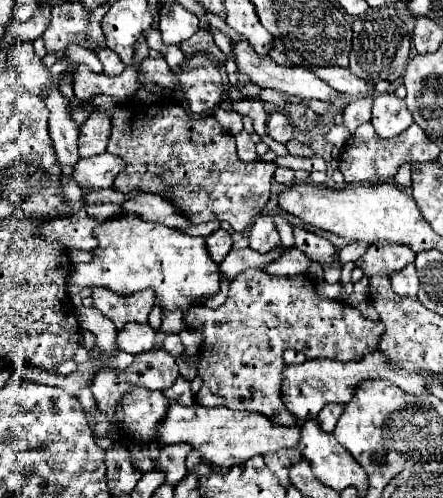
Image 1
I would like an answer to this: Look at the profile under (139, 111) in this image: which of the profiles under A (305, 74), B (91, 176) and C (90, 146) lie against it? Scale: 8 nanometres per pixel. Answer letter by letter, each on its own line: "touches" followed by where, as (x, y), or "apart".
A: apart
B: touches (123, 167)
C: touches (112, 125)

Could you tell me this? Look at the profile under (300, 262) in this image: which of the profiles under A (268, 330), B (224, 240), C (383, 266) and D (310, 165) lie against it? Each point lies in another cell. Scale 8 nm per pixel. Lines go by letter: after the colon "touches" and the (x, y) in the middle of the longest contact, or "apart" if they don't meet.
A: touches (284, 274)
B: apart
C: apart
D: apart

